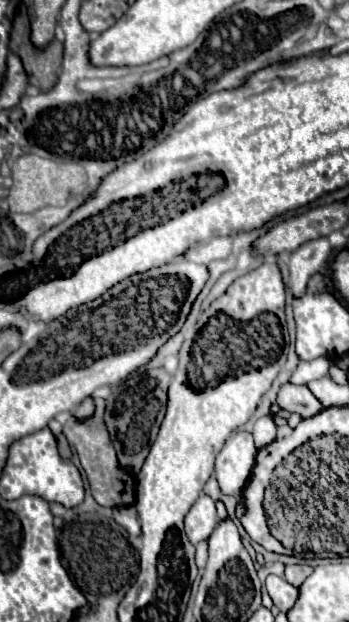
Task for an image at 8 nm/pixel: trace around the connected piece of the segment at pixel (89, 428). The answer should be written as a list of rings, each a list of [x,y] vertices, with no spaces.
[[[94,412],[86,420],[78,420],[74,416],[68,418],[68,422],[64,424],[64,436],[68,438],[70,444],[76,446],[80,462],[82,462],[88,482],[90,482],[92,496],[96,498],[98,504],[112,508],[112,506],[128,506],[134,502],[134,476],[120,468],[120,464],[116,460],[116,452],[110,444],[110,438],[104,430],[104,422],[98,412]]]

